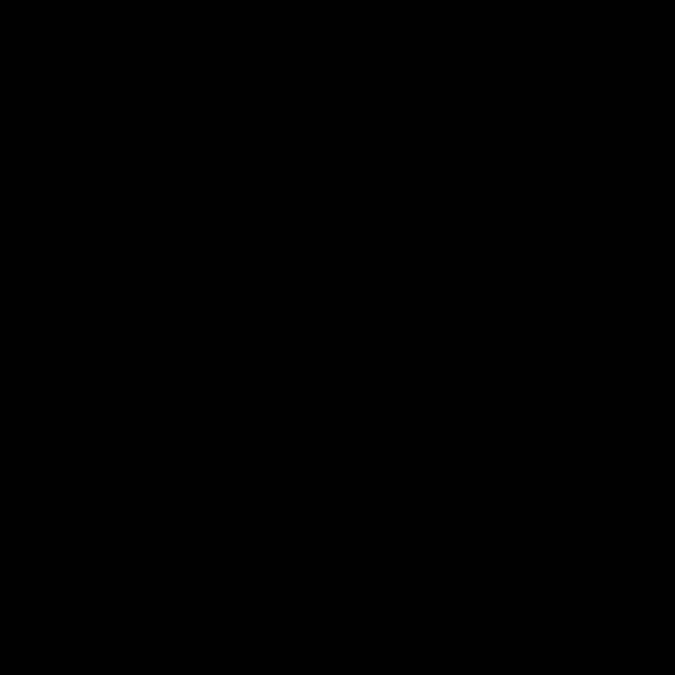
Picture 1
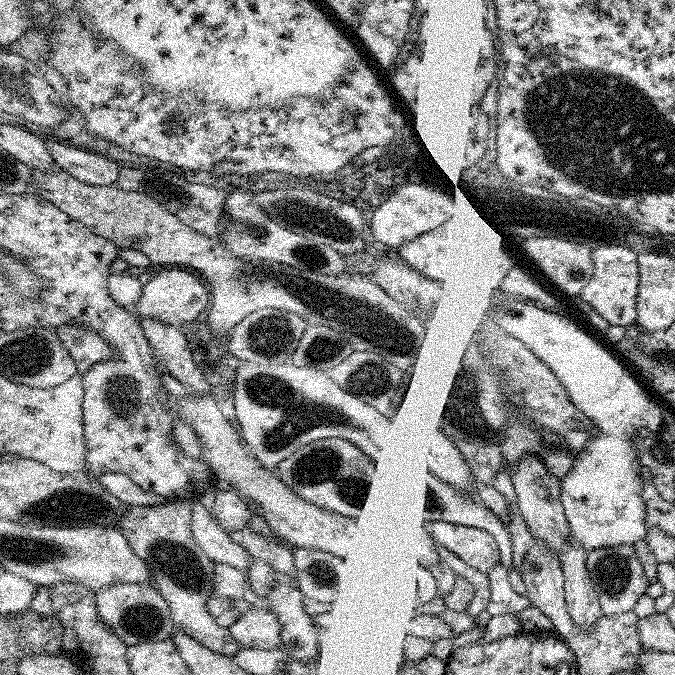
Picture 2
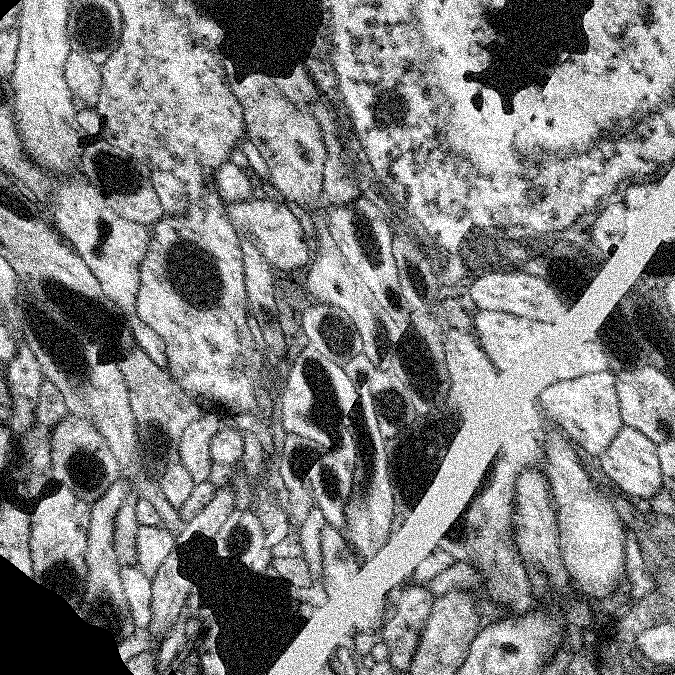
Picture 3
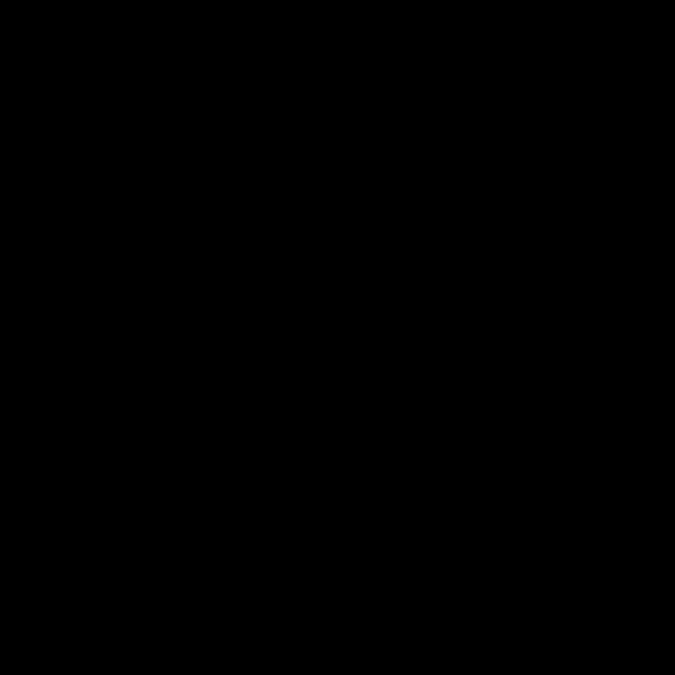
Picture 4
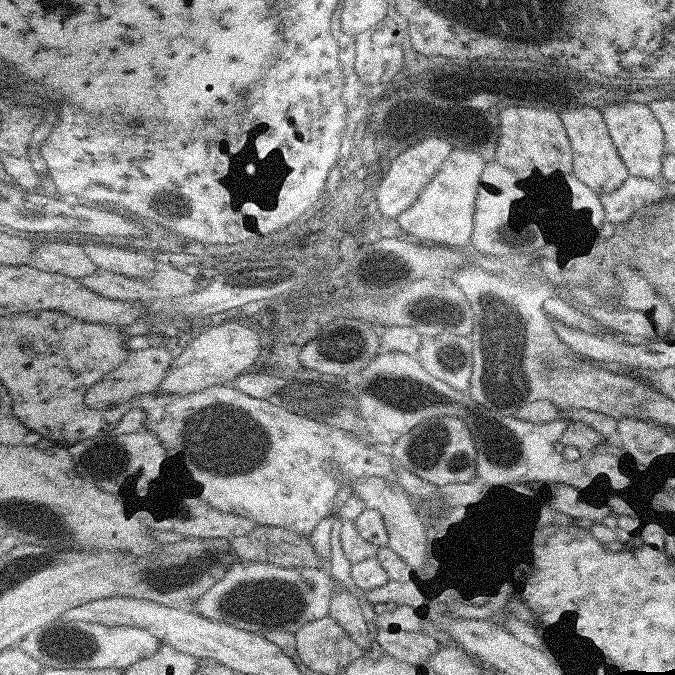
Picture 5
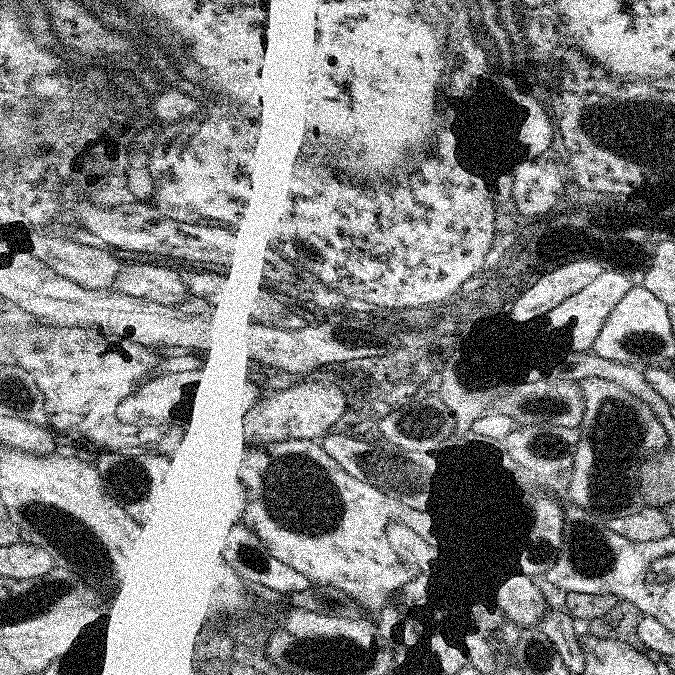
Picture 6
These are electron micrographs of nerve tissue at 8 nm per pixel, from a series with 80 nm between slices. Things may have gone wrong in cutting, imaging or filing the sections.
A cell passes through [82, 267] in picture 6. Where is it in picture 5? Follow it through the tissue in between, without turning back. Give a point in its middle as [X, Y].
[0, 248]

